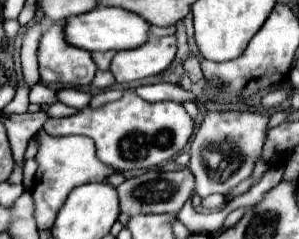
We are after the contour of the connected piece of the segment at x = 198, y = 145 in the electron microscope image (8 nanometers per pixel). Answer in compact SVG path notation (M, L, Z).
M206 111L206 117L194 135L190 147L190 171L196 179L196 193L206 197L210 193L226 193L240 181L252 175L254 163L260 157L266 141L270 115L252 111Z

